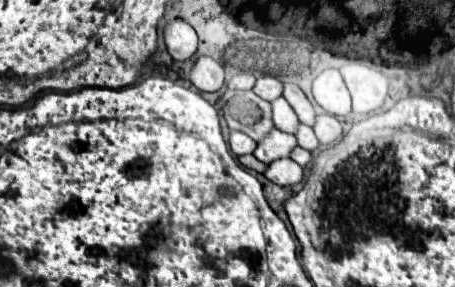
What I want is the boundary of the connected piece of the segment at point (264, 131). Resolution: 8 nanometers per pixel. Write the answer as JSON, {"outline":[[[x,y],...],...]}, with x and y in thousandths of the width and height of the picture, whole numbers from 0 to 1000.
{"outline":[[[497,314],[484,362],[501,446],[545,467],[558,495],[576,495],[602,446],[598,369],[554,314]]]}

